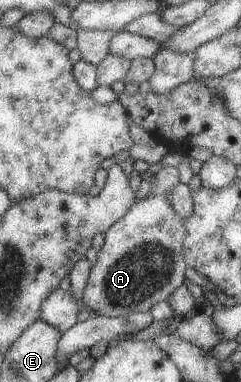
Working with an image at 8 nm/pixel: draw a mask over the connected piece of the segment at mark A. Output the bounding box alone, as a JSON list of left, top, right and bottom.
[80,166,187,317]

